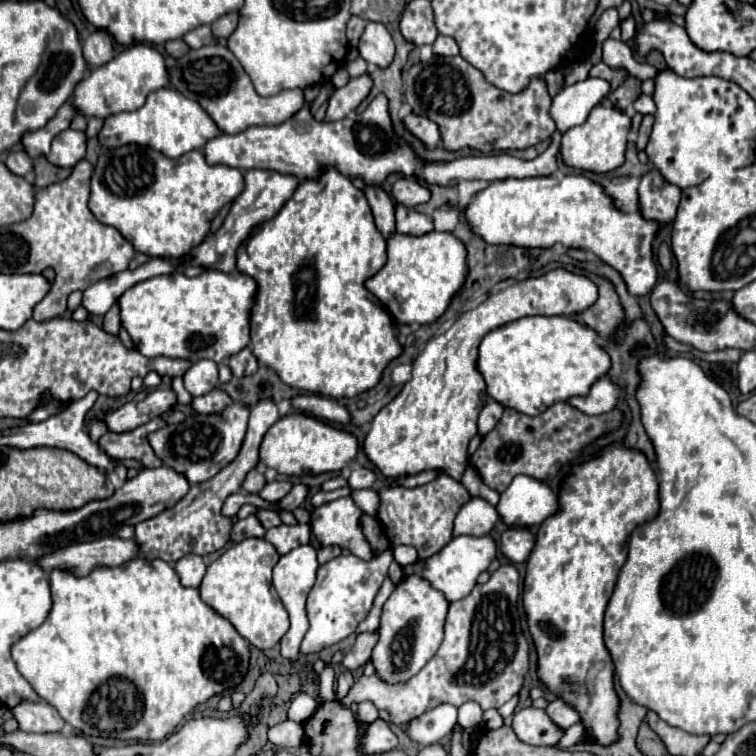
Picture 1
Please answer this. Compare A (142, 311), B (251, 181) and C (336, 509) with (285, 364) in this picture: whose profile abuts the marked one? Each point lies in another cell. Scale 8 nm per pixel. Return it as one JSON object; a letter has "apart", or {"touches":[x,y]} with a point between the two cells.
{"A":{"touches":[254,301]},"B":{"touches":[264,222]},"C":"apart"}

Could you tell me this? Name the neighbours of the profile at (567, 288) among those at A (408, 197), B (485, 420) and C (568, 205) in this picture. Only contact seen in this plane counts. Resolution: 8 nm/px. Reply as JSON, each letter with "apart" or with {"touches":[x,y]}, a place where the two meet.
{"A":"apart","B":{"touches":[479,414]},"C":"apart"}

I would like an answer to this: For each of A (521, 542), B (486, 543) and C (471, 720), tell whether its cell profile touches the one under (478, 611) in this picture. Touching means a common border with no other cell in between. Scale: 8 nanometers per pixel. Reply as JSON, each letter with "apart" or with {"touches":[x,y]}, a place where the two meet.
{"A":{"touches":[510,563]},"B":{"touches":[464,596]},"C":{"touches":[474,702]}}

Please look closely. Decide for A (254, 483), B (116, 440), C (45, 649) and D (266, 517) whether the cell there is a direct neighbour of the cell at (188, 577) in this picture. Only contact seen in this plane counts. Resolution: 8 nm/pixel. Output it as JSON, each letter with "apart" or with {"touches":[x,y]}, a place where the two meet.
{"A":"apart","B":"apart","C":{"touches":[180,581]},"D":"apart"}

